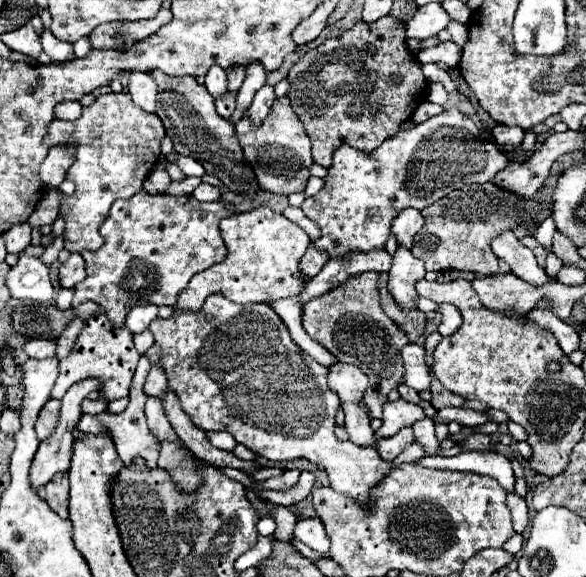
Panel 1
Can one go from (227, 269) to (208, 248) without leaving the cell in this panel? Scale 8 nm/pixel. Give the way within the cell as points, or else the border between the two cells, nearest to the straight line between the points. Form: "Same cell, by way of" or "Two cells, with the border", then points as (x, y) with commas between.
Two cells, with the border (188, 285), (195, 275), (214, 267), (214, 264), (219, 264), (222, 260), (226, 259), (228, 247), (222, 238), (220, 224), (224, 218), (231, 216)

